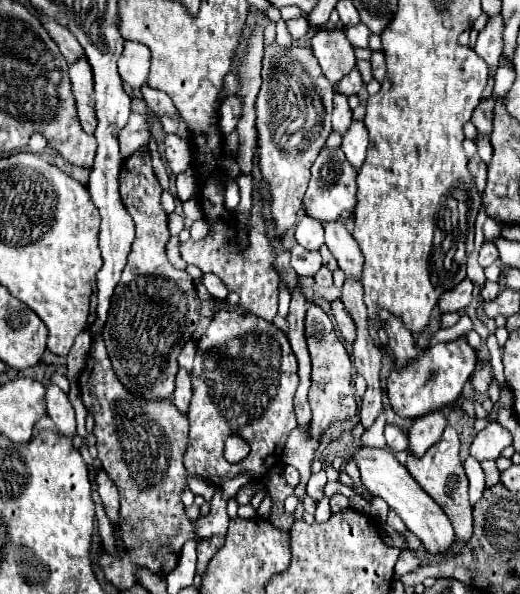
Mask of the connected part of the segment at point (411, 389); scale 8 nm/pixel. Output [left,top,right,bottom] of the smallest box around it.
[386,336,478,418]

